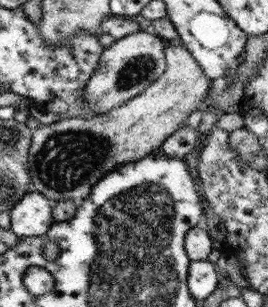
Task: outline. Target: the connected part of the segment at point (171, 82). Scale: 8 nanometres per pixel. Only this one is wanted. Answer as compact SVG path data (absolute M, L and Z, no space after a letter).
M184 46L164 48L164 57L165 70L140 94L132 97L130 101L122 103L120 107L110 109L92 119L66 118L49 123L47 126L39 125L32 130L31 142L27 151L27 170L32 189L44 195L51 204L61 199L79 202L89 194L90 188L99 179L102 179L106 172L122 163L138 161L142 156L148 155L158 148L166 137L180 129L187 116L198 110L198 106L202 104L202 100L208 94L211 86L215 84L211 83L203 74L202 68Z

